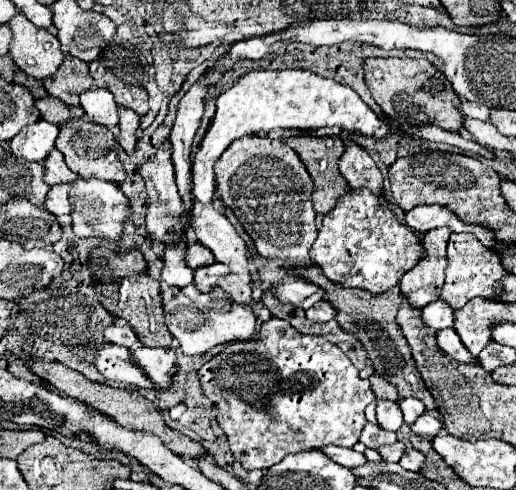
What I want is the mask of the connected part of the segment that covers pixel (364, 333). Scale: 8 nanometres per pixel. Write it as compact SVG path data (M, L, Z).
M301 265L301 273L307 281L313 281L315 285L323 287L327 291L327 301L337 309L337 323L347 329L349 333L353 333L363 347L369 353L369 359L373 361L375 371L387 379L391 385L395 385L399 389L401 397L417 397L425 403L427 409L437 409L433 395L425 389L425 383L421 381L421 373L415 367L413 355L409 351L407 339L401 335L401 329L395 321L397 309L399 309L399 287L393 287L385 293L369 293L363 289L345 289L333 281L329 281L319 269L317 265Z

